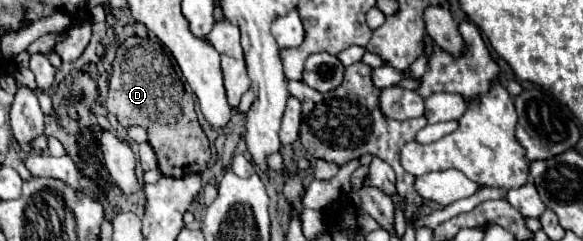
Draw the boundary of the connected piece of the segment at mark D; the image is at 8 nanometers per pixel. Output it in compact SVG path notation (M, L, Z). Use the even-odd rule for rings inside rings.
M137 35L127 37L117 47L113 73L109 79L107 109L119 119L123 127L145 127L161 173L169 177L183 177L185 173L205 171L211 159L211 147L197 121L195 107L183 105L183 83L177 77L171 59L163 51L165 49L161 43L141 41Z

